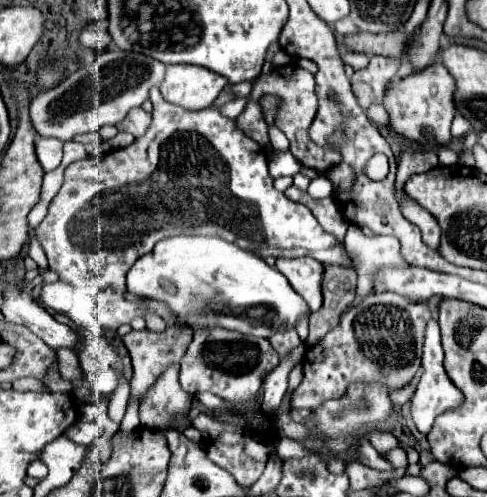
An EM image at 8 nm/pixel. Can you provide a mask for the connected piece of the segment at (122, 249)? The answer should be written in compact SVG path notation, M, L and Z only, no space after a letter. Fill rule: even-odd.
M151 89L149 91L149 97L151 97L151 103L153 103L153 121L147 129L147 133L139 139L135 139L131 145L123 147L123 149L117 149L105 157L87 157L87 159L81 159L81 161L75 161L71 163L67 169L65 169L65 181L59 189L59 193L53 197L53 201L49 203L49 209L47 209L47 215L45 219L41 221L41 225L35 229L35 235L39 237L45 253L47 253L47 261L49 261L49 267L53 271L57 271L57 275L61 281L69 283L73 287L73 299L75 299L75 311L83 317L83 323L87 323L90 316L97 316L97 319L105 329L117 329L121 327L123 323L131 323L133 317L145 317L145 313L157 313L167 325L171 323L171 311L167 309L167 305L163 305L161 301L149 301L147 297L143 297L141 303L131 303L125 299L125 275L127 271L131 269L131 265L143 257L145 253L149 253L155 243L159 243L161 239L167 239L167 237L175 237L175 235L209 235L209 237L223 237L225 241L231 241L255 255L263 253L263 249L275 249L275 253L279 253L279 259L295 259L295 257L313 257L317 259L319 263L323 265L339 265L339 267L347 267L347 269L357 269L355 267L355 261L351 257L351 253L345 249L345 243L343 241L337 241L333 235L329 235L327 231L323 231L317 223L317 219L309 213L309 209L301 203L295 203L295 201L289 201L283 193L279 193L275 187L273 187L273 177L269 175L269 169L267 169L267 157L265 157L265 151L255 143L251 141L247 135L243 135L239 129L237 129L237 123L223 117L219 111L217 111L217 105L223 105L225 103L225 89L221 91L221 95L217 97L215 101L215 107L209 107L209 109L201 109L201 111L187 111L187 109L179 109L177 105L169 105L169 101L163 101L163 95L159 93L159 89ZM315 227L319 227L321 231L321 237L315 239L311 237Z

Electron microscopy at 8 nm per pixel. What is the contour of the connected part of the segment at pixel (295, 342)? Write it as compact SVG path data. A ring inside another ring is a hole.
M293 329L293 331L287 331L287 333L273 335L269 341L271 341L273 349L279 353L279 357L289 355L289 353L291 353L295 347L299 347L299 345L301 345L299 335L297 335L297 331L295 331L295 329Z

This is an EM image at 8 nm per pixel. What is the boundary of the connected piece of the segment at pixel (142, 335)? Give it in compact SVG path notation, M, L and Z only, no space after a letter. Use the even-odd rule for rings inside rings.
M171 325L163 333L153 333L149 329L145 329L145 331L131 331L129 335L125 335L123 343L131 355L131 361L133 361L131 393L143 395L155 383L159 373L163 373L163 369L169 363L179 363L183 353L187 351L187 345L191 343L191 337L193 337L193 329L179 329L179 325Z

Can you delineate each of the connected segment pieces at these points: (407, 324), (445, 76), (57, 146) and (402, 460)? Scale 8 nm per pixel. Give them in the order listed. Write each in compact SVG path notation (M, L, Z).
M397 293L367 295L361 303L343 313L341 323L329 331L323 341L309 347L303 359L303 381L293 391L295 409L315 411L327 399L339 399L355 381L383 383L391 391L403 389L421 367L421 351L427 321L431 321L427 303L411 303Z
M437 57L421 73L411 73L387 85L387 97L383 97L383 107L389 113L389 123L381 129L399 137L401 141L415 141L421 145L449 145L453 139L451 121L455 117L453 95L455 79L445 69L443 61Z
M37 137L35 141L35 149L37 149L37 159L43 165L45 171L53 171L61 165L63 159L63 141L59 139L51 139L51 137Z
M401 447L391 449L391 453L387 453L385 459L387 459L393 467L403 467L403 469L407 469L407 457L405 457L405 451L403 451Z

